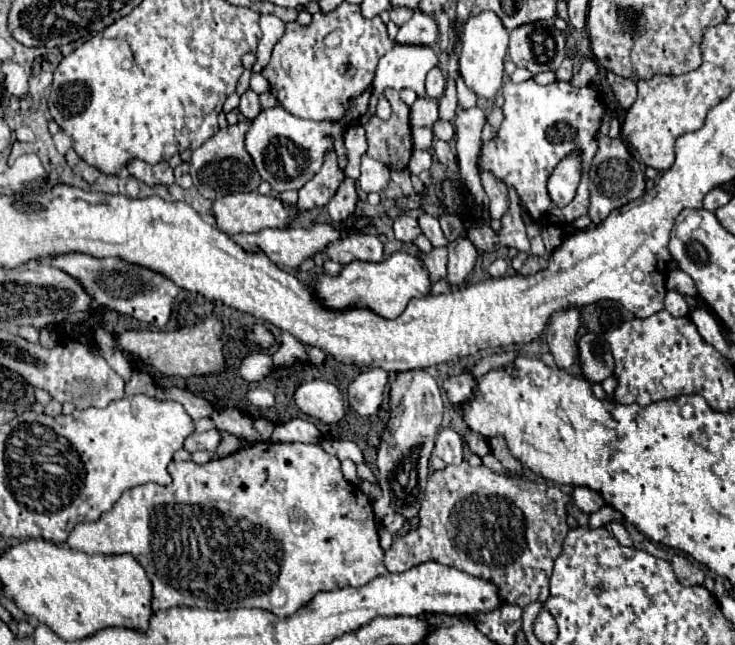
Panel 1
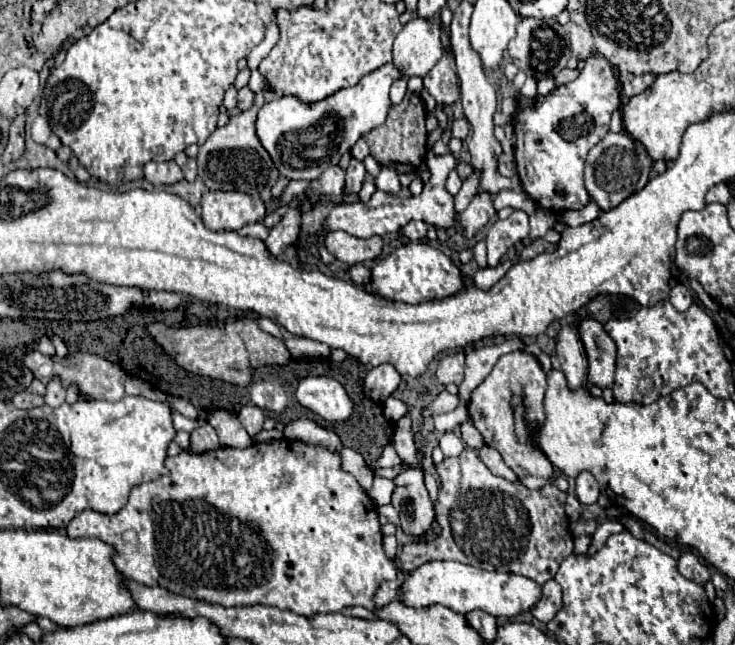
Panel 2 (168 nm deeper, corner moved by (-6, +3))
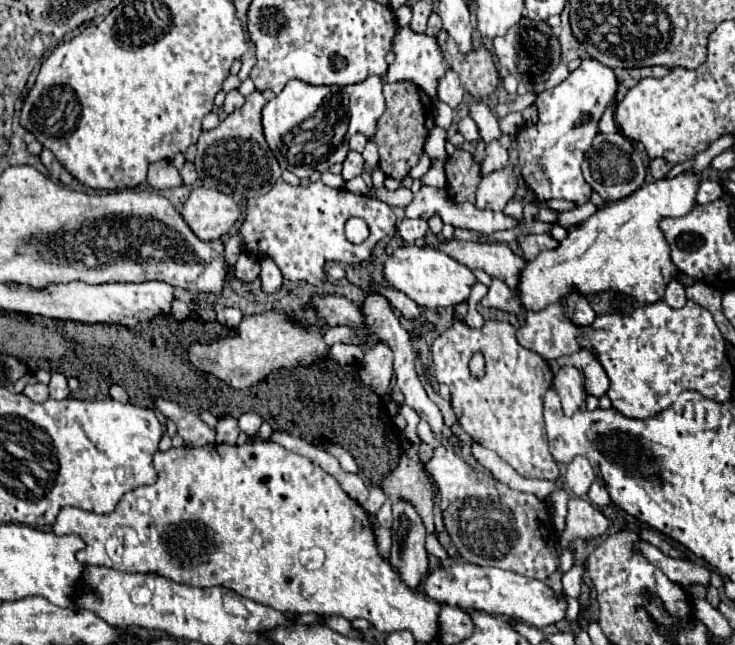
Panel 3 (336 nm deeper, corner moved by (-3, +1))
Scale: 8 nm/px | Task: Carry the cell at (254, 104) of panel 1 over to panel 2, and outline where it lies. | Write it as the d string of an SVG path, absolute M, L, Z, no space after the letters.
M240 88L238 90L238 108L240 110L248 110L250 106L252 106L252 102L254 102L254 92L250 92L250 88Z

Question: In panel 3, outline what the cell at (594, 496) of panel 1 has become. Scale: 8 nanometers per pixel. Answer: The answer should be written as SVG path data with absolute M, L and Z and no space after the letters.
M583 456L575 458L575 460L567 466L565 480L567 480L567 488L569 488L575 496L583 498L583 496L589 492L593 480L595 480L595 472L593 472L591 464L587 462L587 458L583 458Z

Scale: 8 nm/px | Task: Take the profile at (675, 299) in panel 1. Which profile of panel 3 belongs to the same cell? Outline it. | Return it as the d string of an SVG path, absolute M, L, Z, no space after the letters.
M673 280L667 290L665 290L665 302L671 306L671 308L683 308L687 304L687 298L685 298L685 288Z

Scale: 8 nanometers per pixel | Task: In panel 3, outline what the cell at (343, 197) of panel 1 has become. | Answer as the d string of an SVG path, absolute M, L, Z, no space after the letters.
M349 152L343 162L343 178L351 180L355 176L361 176L363 172L363 158L359 152Z

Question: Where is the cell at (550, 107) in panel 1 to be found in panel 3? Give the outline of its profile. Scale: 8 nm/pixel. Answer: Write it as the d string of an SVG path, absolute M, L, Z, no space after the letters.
M593 58L581 60L581 66L569 74L559 86L543 90L535 106L539 120L529 128L523 126L517 134L519 144L519 168L527 188L531 188L539 202L567 200L575 206L589 202L591 186L583 180L581 162L585 152L591 148L593 138L599 132L599 120L605 108L613 102L617 92L617 78L611 68L603 66Z

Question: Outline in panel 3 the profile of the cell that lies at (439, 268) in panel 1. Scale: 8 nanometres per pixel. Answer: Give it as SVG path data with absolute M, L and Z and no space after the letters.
M497 140L491 142L491 146L487 146L485 152L487 152L487 156L481 162L481 176L487 176L487 174L497 172L497 170L503 170L509 164L509 154L507 154L505 148L501 148L501 144Z

